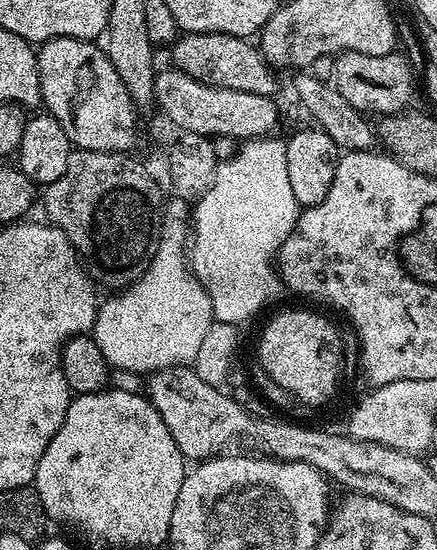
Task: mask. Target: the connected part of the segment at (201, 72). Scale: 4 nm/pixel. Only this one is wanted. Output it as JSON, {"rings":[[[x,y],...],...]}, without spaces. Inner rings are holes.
{"rings":[[[185,33],[173,41],[171,51],[173,51],[172,64],[179,71],[191,75],[191,79],[202,81],[205,85],[223,87],[231,91],[247,91],[264,97],[273,97],[276,94],[278,74],[273,66],[265,61],[265,56],[252,40],[226,33]]]}

